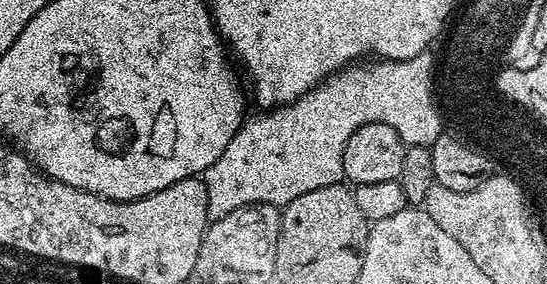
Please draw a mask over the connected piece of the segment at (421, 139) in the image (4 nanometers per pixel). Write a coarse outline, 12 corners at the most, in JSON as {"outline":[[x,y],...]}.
{"outline":[[434,61],[351,63],[243,120],[205,171],[210,218],[339,184],[344,147],[444,125]]}

